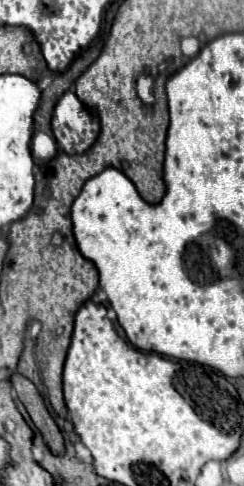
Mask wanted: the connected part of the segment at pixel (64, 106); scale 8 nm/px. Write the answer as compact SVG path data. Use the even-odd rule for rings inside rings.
M66 91L52 115L52 135L58 147L68 153L88 151L100 133L100 121L74 91Z

